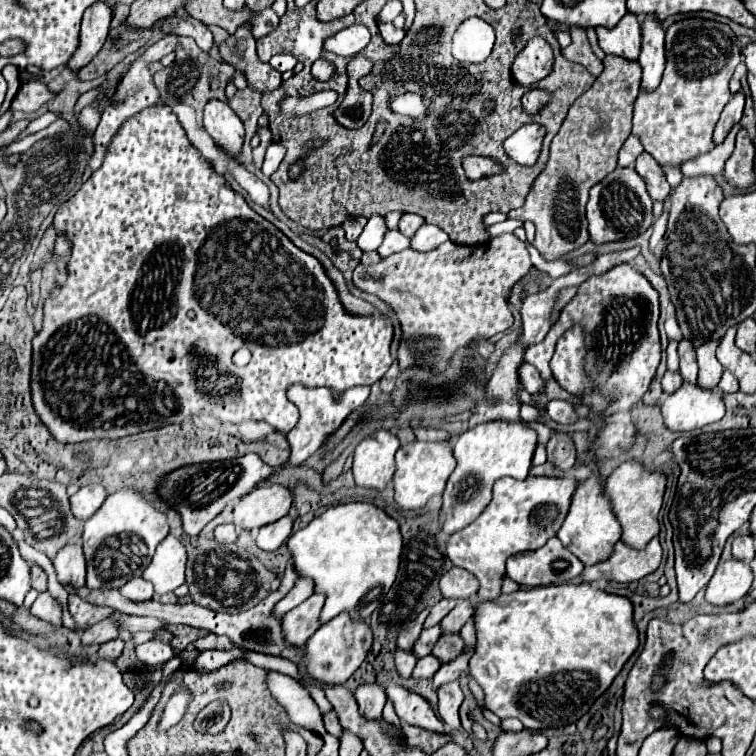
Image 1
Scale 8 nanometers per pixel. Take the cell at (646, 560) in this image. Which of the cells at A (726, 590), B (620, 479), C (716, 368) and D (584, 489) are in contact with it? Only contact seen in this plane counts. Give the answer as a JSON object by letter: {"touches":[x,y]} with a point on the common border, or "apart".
{"A":"apart","B":{"touches":[639,548]},"C":"apart","D":{"touches":[606,557]}}

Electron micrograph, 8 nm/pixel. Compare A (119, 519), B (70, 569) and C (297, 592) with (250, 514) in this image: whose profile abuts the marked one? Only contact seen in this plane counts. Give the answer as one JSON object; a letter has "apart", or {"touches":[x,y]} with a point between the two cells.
{"A":"apart","B":"apart","C":"apart"}

